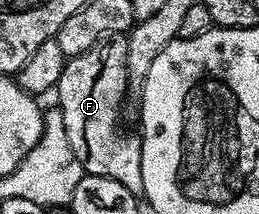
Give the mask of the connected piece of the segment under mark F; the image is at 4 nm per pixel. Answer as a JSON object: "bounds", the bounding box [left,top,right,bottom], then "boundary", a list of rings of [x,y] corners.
{"bounds":[54,34,144,196],"boundary":[[[107,34],[86,52],[67,59],[54,94],[60,97],[58,108],[64,114],[66,136],[70,136],[70,148],[74,148],[84,165],[85,175],[113,178],[140,196],[144,193],[140,139],[135,133],[123,134],[116,123],[124,89],[130,86],[126,68],[127,43],[127,34]]]}

